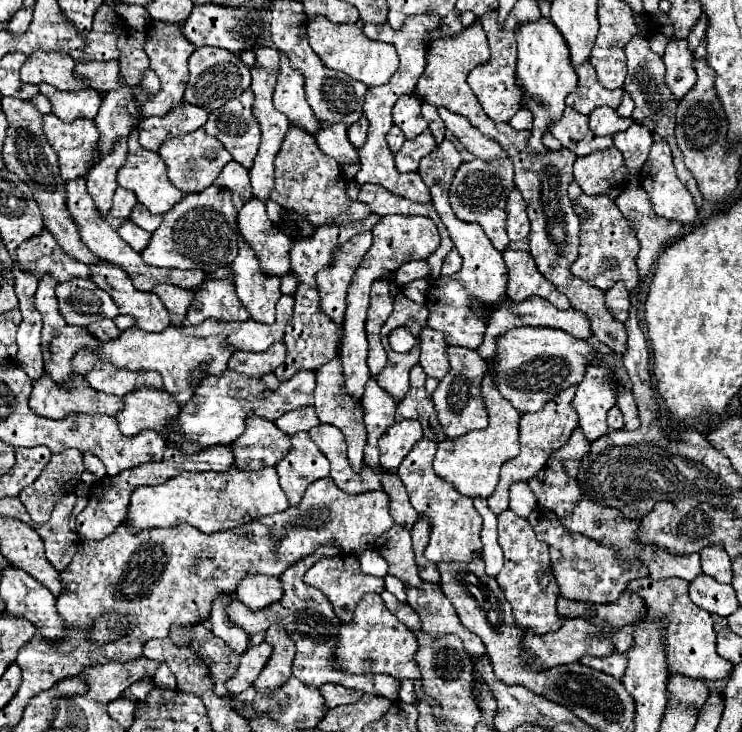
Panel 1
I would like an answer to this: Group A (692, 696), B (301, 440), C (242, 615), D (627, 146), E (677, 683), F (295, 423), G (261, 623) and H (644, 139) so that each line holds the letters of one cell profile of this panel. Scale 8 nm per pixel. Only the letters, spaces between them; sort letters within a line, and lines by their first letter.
A E
B
C G
D H
F

